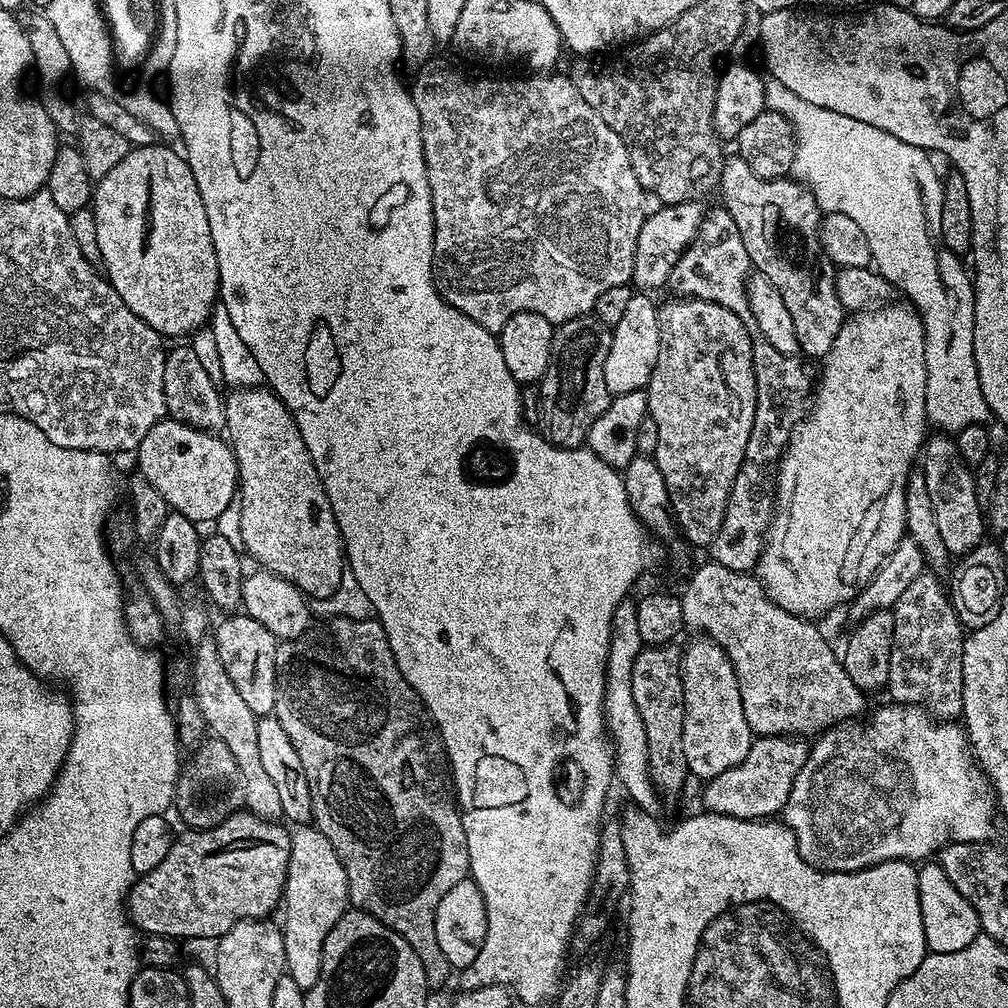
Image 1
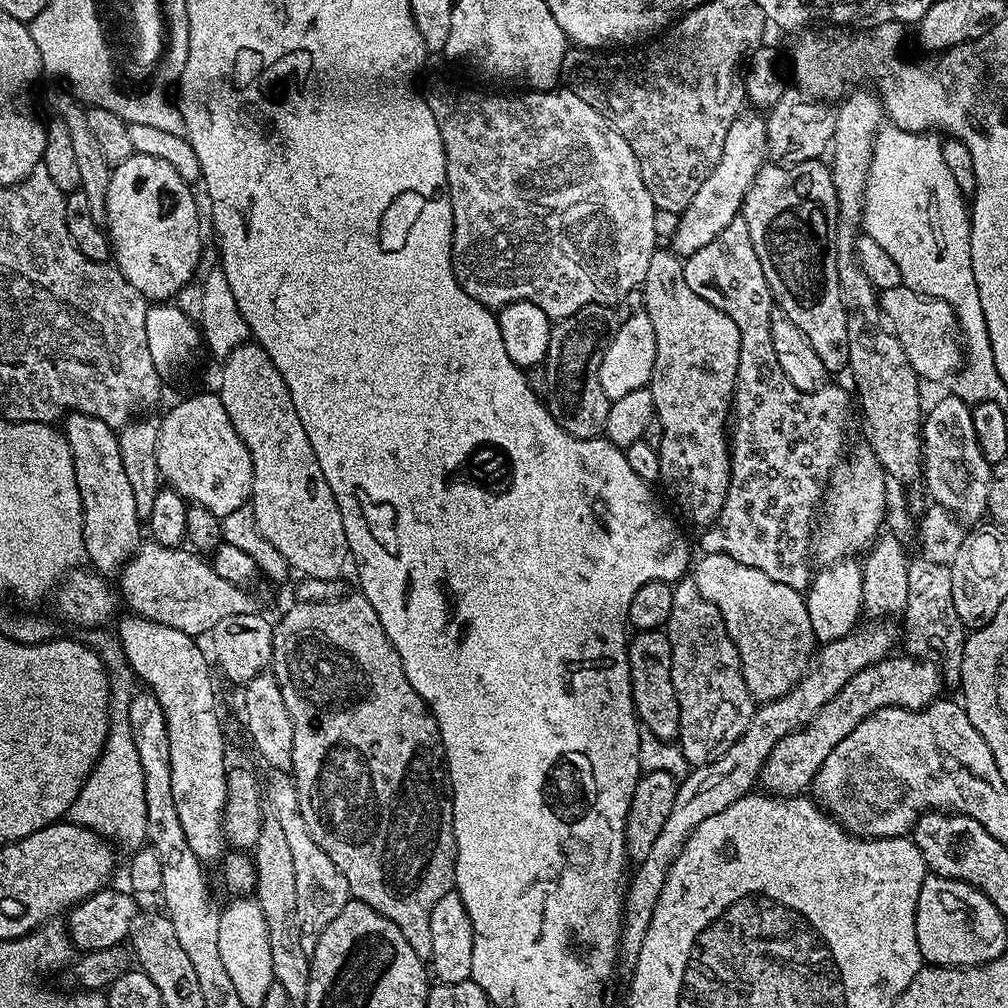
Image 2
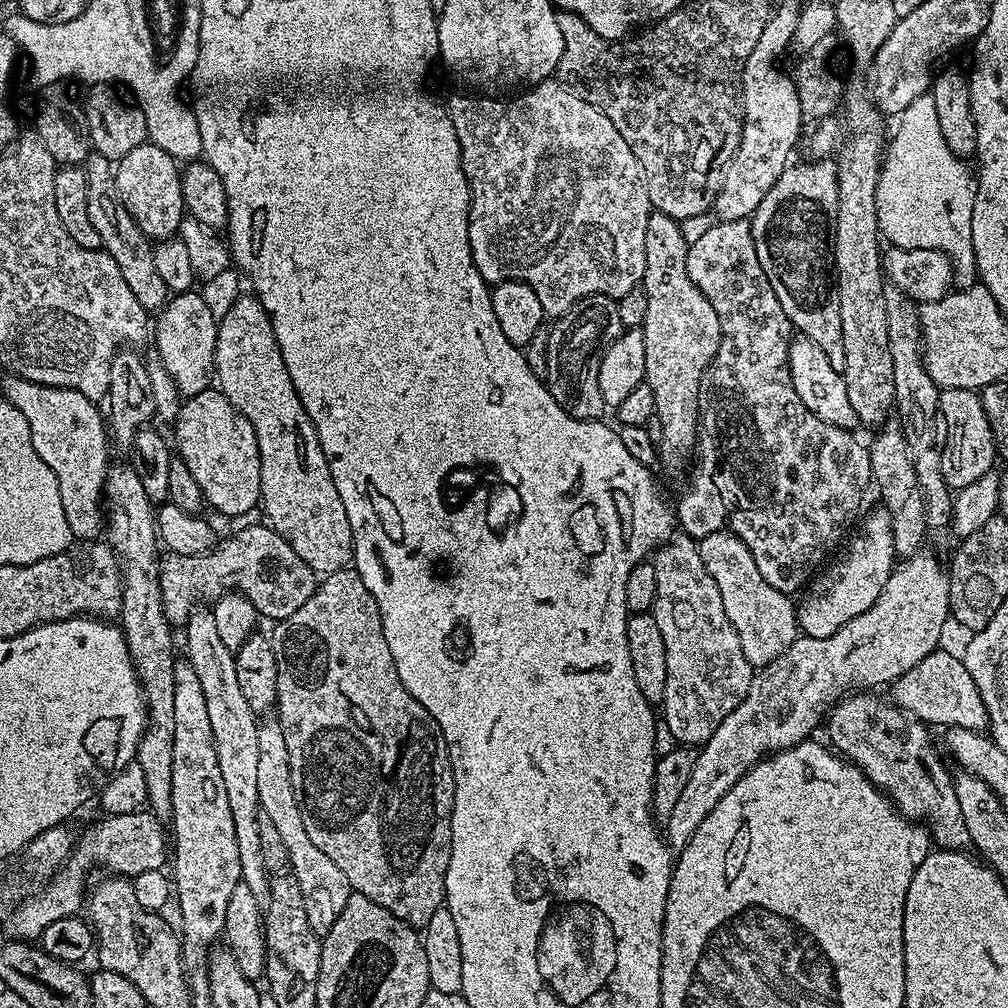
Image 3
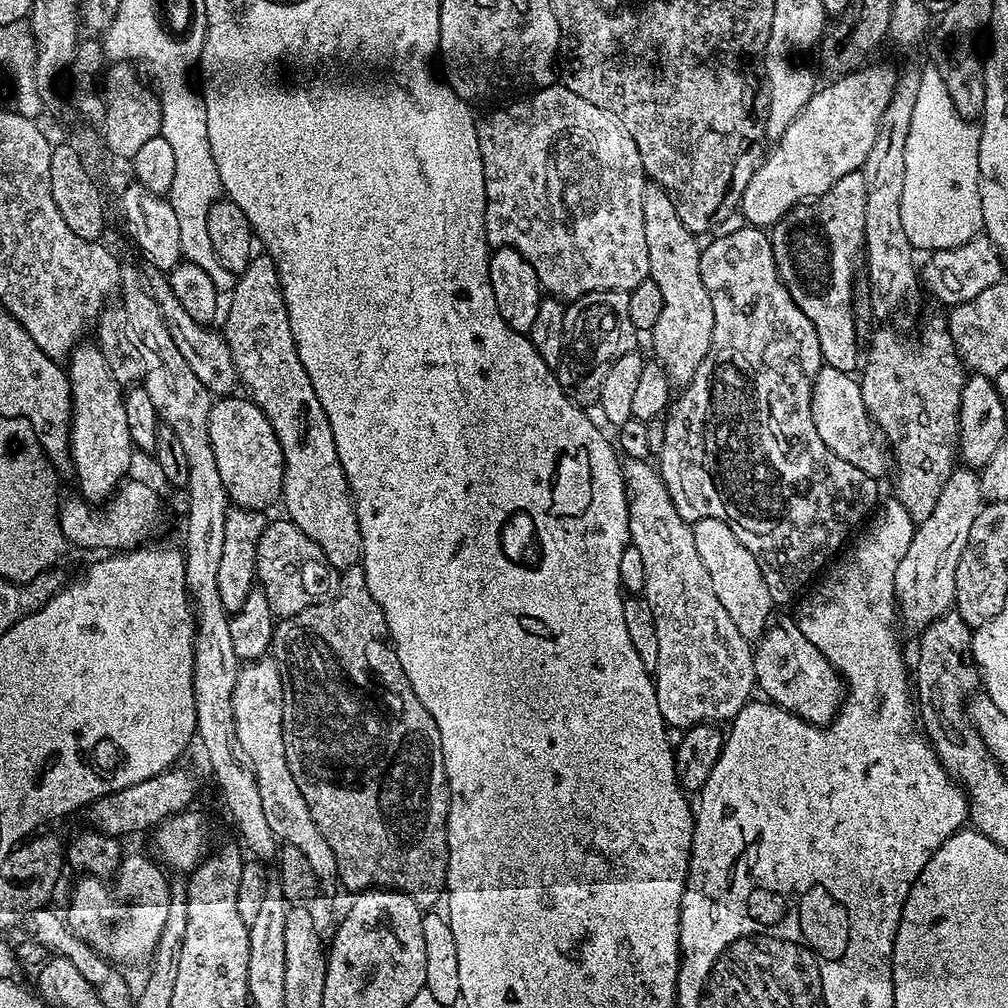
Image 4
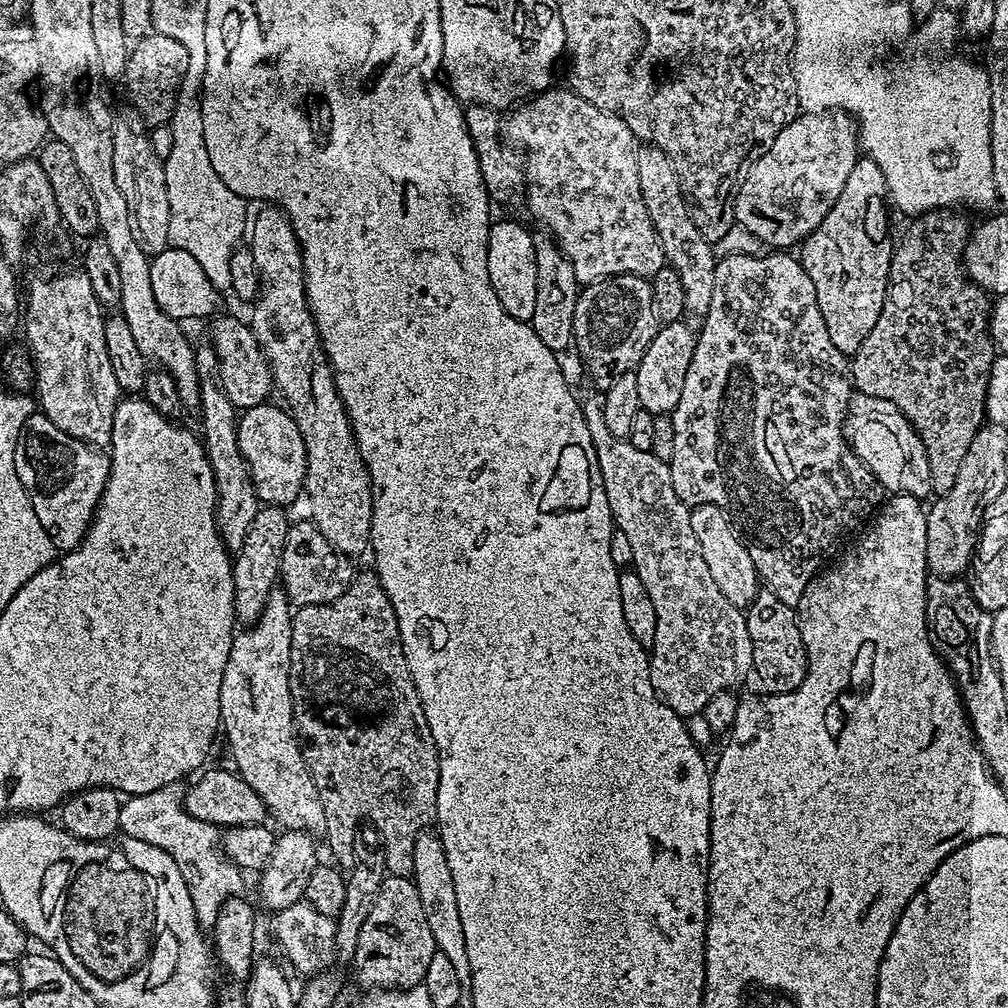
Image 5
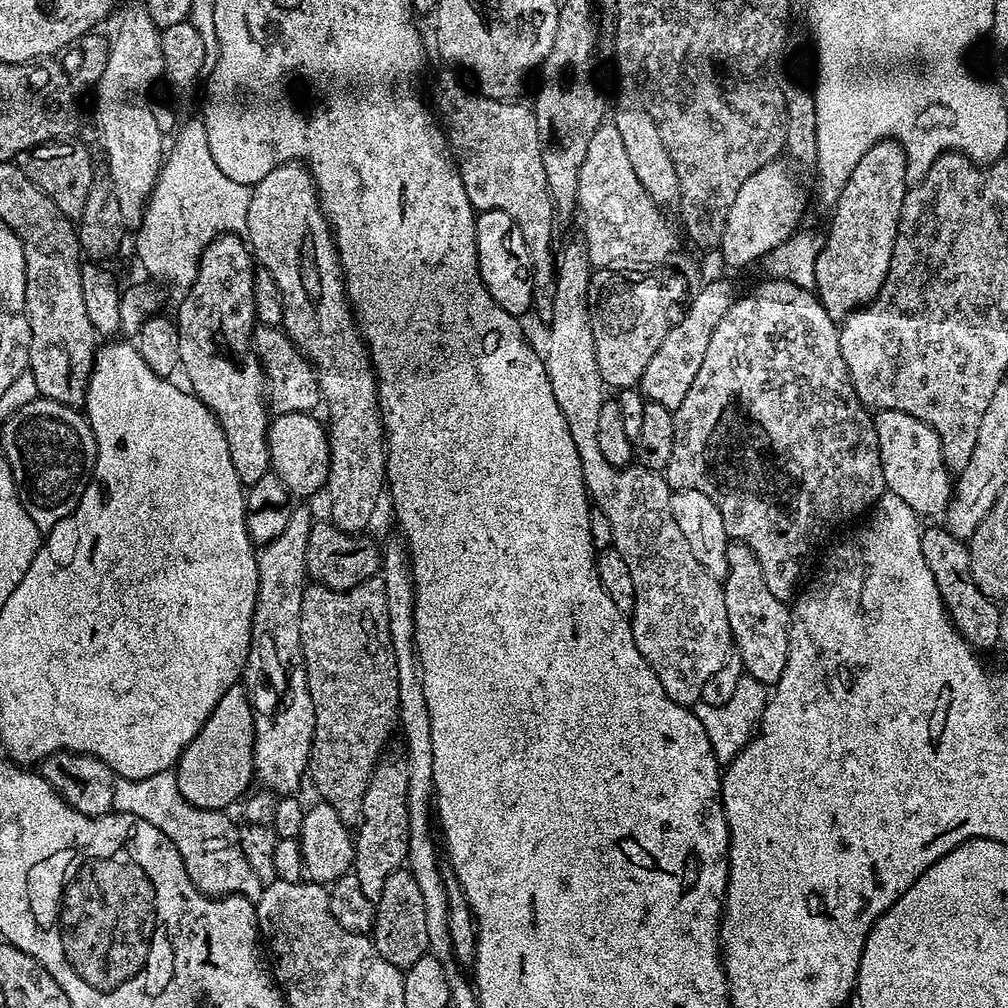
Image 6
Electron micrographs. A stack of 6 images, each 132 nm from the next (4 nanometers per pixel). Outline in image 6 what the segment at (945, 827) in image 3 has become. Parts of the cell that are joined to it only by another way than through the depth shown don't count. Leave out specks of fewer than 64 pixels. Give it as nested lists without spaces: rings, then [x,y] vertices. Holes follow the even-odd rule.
[[[739,542],[729,543],[728,574],[722,581],[722,587],[734,648],[738,659],[744,663],[745,673],[765,686],[775,686],[782,678],[782,670],[786,670],[789,605],[770,594],[754,550]]]

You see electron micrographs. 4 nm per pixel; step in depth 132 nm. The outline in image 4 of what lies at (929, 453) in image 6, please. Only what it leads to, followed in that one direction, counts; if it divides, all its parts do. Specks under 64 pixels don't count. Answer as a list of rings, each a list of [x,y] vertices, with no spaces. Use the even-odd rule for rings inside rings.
[[[827,366],[821,369],[820,373],[815,373],[812,381],[812,417],[814,426],[818,426],[818,438],[822,438],[822,442],[826,442],[826,446],[838,454],[838,458],[850,462],[850,466],[858,466],[862,474],[883,477],[887,468],[889,471],[890,456],[862,402],[859,379]]]

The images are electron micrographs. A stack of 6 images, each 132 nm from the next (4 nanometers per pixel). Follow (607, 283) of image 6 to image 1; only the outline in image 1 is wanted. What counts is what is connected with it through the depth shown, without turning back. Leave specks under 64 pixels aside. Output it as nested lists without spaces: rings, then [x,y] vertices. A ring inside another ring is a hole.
[[[595,315],[580,316],[576,320],[568,320],[559,325],[552,334],[552,362],[544,372],[543,380],[539,381],[538,417],[544,423],[542,435],[544,439],[559,448],[578,448],[588,439],[590,426],[602,418],[610,403],[610,393],[606,386],[604,363],[610,354],[612,333],[607,327],[597,321]]]

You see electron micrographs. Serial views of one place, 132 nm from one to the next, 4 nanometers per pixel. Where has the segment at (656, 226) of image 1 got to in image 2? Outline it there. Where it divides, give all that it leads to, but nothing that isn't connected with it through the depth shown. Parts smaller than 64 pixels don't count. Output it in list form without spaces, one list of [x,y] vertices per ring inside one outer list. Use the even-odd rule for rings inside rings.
[[[741,114],[726,130],[726,143],[722,146],[722,158],[718,158],[718,166],[710,170],[710,178],[698,186],[698,194],[679,213],[678,228],[670,239],[671,251],[681,258],[692,258],[702,246],[714,242],[736,216],[741,215],[744,199],[754,182],[756,172],[763,168],[768,155],[768,139],[766,138],[766,120],[763,115],[747,116]]]

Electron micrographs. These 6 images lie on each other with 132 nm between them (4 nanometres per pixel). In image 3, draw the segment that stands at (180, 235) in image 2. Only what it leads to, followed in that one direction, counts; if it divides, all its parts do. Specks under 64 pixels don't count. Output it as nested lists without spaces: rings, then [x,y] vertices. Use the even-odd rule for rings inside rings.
[[[146,142],[142,146],[134,146],[134,150],[130,150],[130,154],[126,154],[115,165],[114,171],[118,198],[122,198],[122,206],[130,210],[140,229],[156,242],[175,237],[180,231],[180,224],[186,218],[180,185],[182,172],[178,161],[157,144]]]

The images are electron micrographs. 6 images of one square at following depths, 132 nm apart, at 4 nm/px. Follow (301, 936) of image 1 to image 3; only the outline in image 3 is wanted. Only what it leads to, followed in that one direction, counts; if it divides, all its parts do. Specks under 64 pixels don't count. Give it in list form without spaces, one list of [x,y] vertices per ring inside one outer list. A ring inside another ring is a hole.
[[[275,719],[263,721],[258,730],[258,802],[263,815],[270,818],[278,834],[282,834],[282,842],[286,842],[290,872],[295,876],[298,886],[302,886],[310,930],[322,938],[330,926],[338,922],[338,914],[346,910],[350,889],[346,874],[342,874],[342,870],[338,870],[338,866],[334,866],[334,862],[330,862],[330,858],[326,858],[326,854],[322,854],[322,850],[310,842],[310,834],[306,834],[300,803],[294,794],[294,782],[290,782],[290,750],[286,750],[282,726]]]

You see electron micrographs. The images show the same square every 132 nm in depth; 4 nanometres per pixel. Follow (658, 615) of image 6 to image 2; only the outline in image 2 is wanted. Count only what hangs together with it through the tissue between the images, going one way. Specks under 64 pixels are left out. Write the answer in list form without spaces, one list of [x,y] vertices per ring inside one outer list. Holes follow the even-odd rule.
[[[692,578],[675,581],[672,593],[674,606],[670,606],[666,631],[672,647],[672,677],[680,711],[678,743],[689,765],[699,766],[722,758],[722,754],[726,754],[726,750],[730,750],[730,746],[742,738],[746,726],[750,726],[752,721],[754,701],[746,686],[746,678],[742,678],[738,650],[726,630],[726,622],[722,622],[718,606],[702,596],[702,590],[698,590]]]

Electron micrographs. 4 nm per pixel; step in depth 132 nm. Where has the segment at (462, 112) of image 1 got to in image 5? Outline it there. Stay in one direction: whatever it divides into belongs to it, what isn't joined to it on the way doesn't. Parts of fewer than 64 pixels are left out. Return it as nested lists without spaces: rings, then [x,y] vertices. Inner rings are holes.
[[[545,90],[525,99],[507,113],[508,120],[506,116],[502,124],[503,139],[509,145],[521,144],[524,147],[522,168],[526,173],[529,210],[553,232],[549,233],[574,268],[581,285],[605,280],[608,276],[651,278],[657,270],[665,267],[666,261],[638,186],[638,141],[635,134],[620,116],[586,102],[575,92],[552,91]]]

